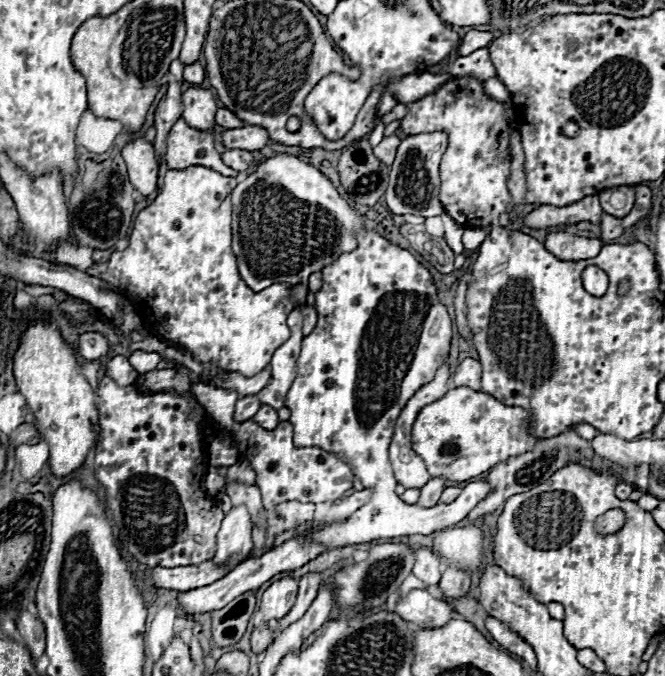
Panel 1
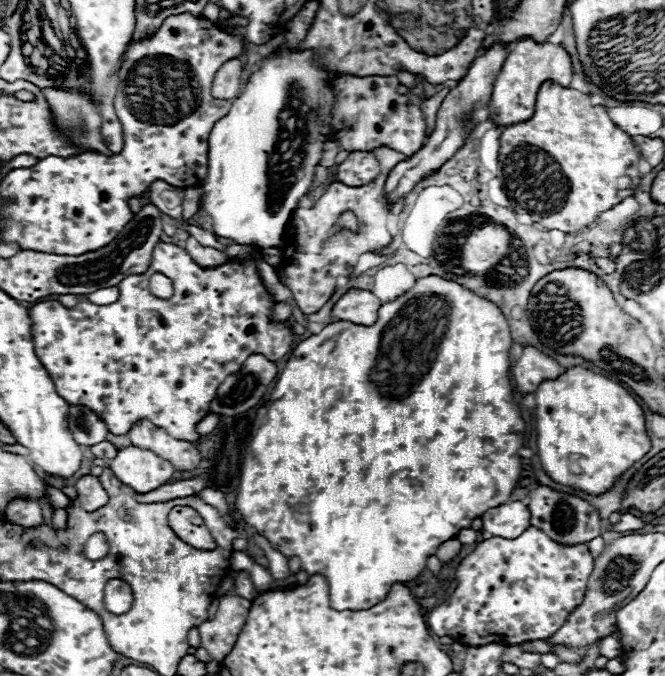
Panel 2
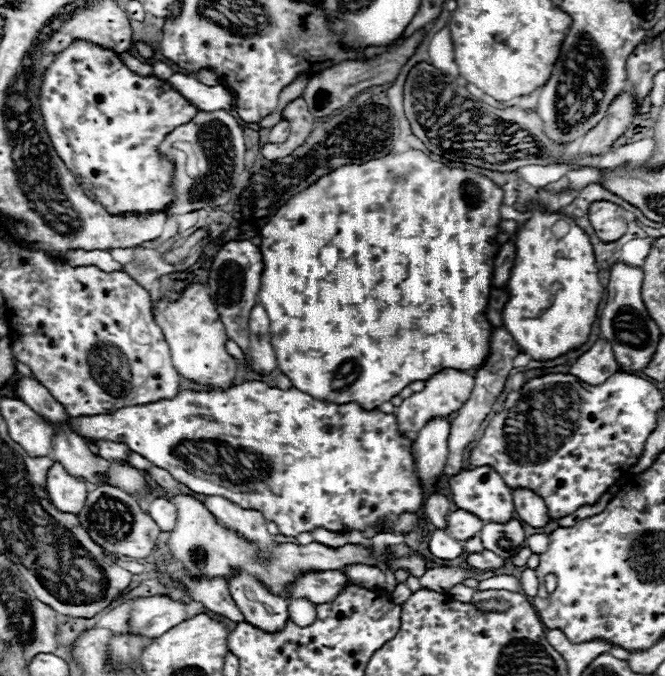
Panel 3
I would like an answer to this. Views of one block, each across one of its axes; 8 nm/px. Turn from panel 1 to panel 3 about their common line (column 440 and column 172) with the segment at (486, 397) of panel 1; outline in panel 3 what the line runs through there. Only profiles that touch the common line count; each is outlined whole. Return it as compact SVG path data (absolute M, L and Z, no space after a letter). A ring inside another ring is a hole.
M248 380L238 386L230 386L226 390L180 390L174 398L168 400L158 400L150 404L140 404L140 406L124 406L116 410L114 414L96 414L96 416L78 416L70 420L72 428L88 438L88 440L100 440L108 438L114 442L124 442L130 450L138 452L140 456L148 458L156 466L164 466L176 478L180 484L188 486L192 492L198 494L220 494L224 498L232 498L232 502L250 508L250 510L260 510L268 522L276 522L280 534L286 536L298 536L300 532L312 532L314 528L322 526L332 532L344 532L344 530L364 530L378 518L396 518L396 514L402 514L404 510L420 510L424 502L424 488L420 486L416 472L414 472L414 462L412 462L412 440L402 436L396 426L396 416L394 414L384 414L380 410L366 412L358 404L332 404L332 402L322 402L312 398L306 392L300 392L296 388L280 390L280 388L270 388L266 382L260 380Z

